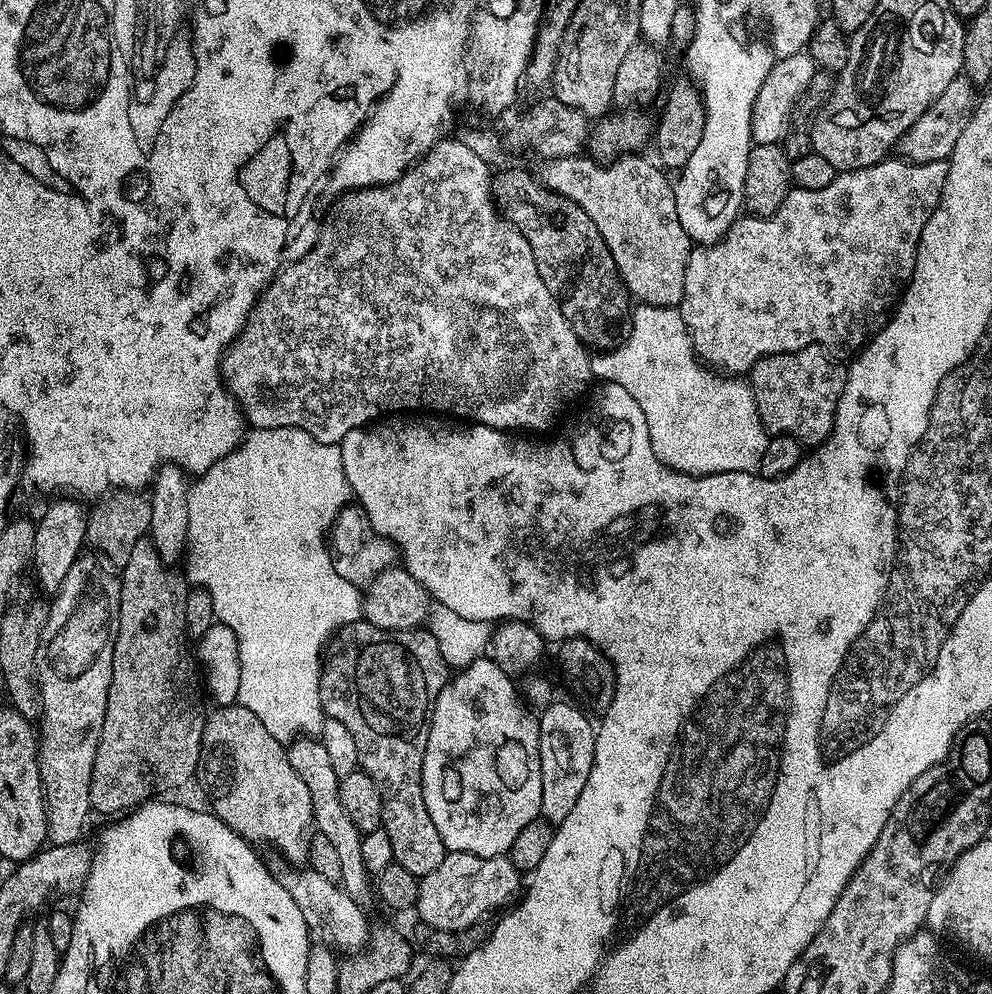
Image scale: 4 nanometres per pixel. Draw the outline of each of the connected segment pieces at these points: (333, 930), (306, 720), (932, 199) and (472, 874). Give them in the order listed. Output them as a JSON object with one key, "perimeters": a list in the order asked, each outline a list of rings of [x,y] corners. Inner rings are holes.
{"perimeters":[[[[290,868],[279,875],[280,884],[298,905],[302,918],[306,921],[309,935],[317,942],[346,954],[356,954],[367,947],[372,926],[364,914],[365,909],[352,898],[339,884],[333,884],[328,878],[309,868]]],[[[257,428],[249,431],[240,441],[240,447],[234,449],[226,458],[222,458],[210,470],[199,473],[191,481],[189,490],[189,528],[187,533],[186,576],[193,585],[205,588],[210,594],[210,602],[214,602],[216,619],[234,632],[238,641],[238,654],[241,662],[241,681],[239,683],[236,703],[241,704],[274,738],[281,742],[291,742],[297,738],[312,738],[319,733],[326,719],[324,707],[320,705],[320,670],[322,657],[329,647],[330,641],[341,627],[355,624],[362,616],[362,592],[357,585],[346,582],[338,570],[334,570],[334,562],[328,553],[326,537],[336,520],[336,515],[353,499],[350,482],[346,482],[346,470],[342,470],[342,450],[339,444],[318,442],[306,430],[297,428]],[[263,636],[273,636],[276,640],[284,640],[289,636],[296,640],[299,636],[313,636],[312,644],[260,644]]],[[[903,158],[892,159],[882,159],[874,166],[866,166],[862,170],[841,172],[834,178],[834,182],[830,182],[830,186],[825,186],[823,190],[802,190],[793,187],[788,197],[784,199],[783,206],[774,215],[741,215],[728,227],[724,239],[714,244],[693,247],[686,266],[686,290],[678,307],[680,317],[684,319],[684,326],[692,337],[692,349],[707,367],[724,374],[748,374],[759,359],[764,359],[768,355],[800,351],[811,344],[820,344],[827,350],[835,350],[834,348],[859,350],[877,332],[882,331],[896,305],[900,303],[900,297],[904,295],[904,289],[908,287],[908,281],[914,274],[914,262],[918,254],[922,226],[926,226],[926,222],[938,206],[942,186],[948,173],[948,160],[916,164]]],[[[448,852],[430,874],[420,877],[415,915],[438,932],[457,934],[476,924],[487,912],[503,909],[508,899],[519,893],[522,874],[508,856],[475,856],[465,852]]]]}

